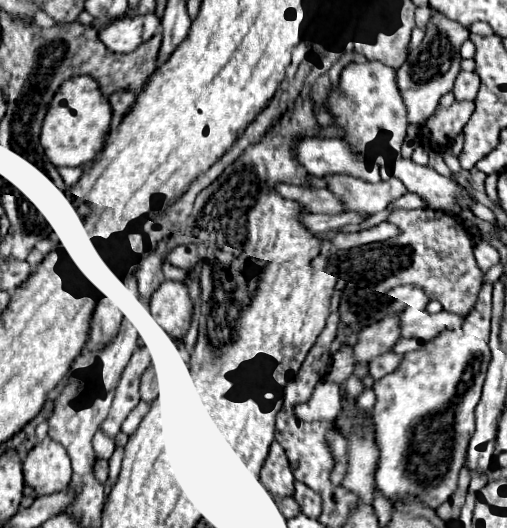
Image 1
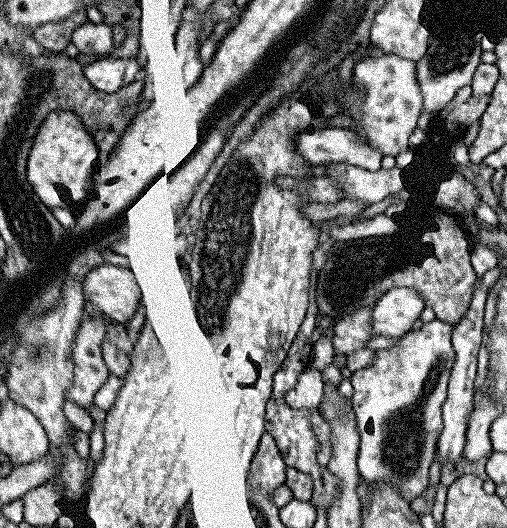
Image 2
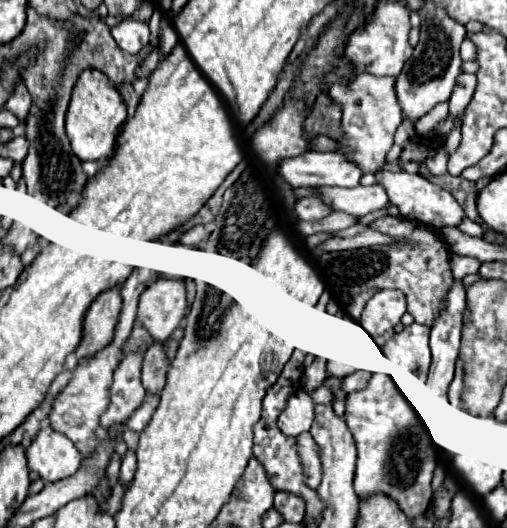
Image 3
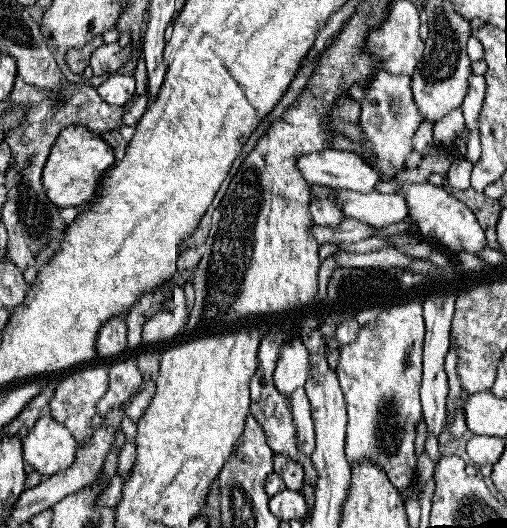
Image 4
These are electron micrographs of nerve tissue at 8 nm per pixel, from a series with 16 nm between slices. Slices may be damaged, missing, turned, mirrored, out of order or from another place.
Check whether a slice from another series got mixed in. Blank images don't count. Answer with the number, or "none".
none

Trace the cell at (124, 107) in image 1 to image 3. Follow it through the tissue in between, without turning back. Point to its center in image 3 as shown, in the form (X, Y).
(128, 93)

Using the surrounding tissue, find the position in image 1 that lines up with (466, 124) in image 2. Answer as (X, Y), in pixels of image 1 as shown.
(452, 133)

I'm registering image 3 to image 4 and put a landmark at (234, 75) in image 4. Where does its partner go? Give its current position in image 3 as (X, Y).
(230, 76)

